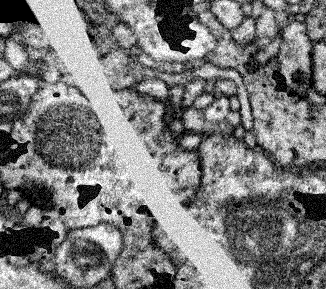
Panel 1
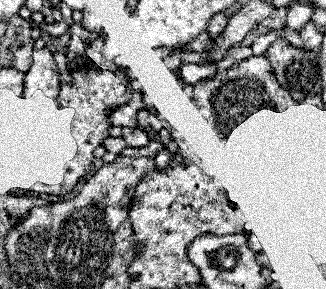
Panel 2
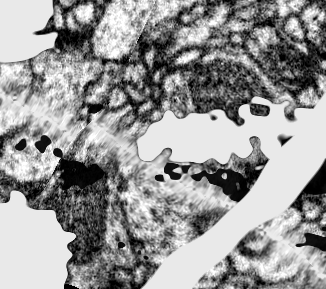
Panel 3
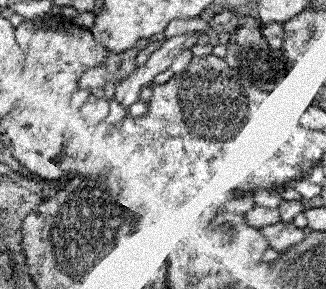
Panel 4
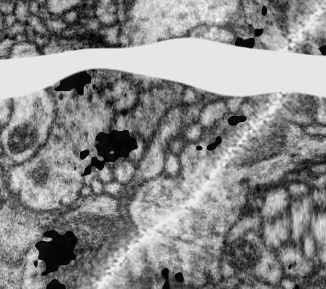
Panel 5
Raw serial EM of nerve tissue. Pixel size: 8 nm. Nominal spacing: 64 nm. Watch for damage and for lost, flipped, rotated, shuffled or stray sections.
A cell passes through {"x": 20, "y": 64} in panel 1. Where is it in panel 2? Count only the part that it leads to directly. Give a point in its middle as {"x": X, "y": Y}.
{"x": 300, "y": 14}

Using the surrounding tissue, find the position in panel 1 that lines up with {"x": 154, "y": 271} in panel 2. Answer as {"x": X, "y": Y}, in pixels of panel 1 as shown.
{"x": 148, "y": 258}

